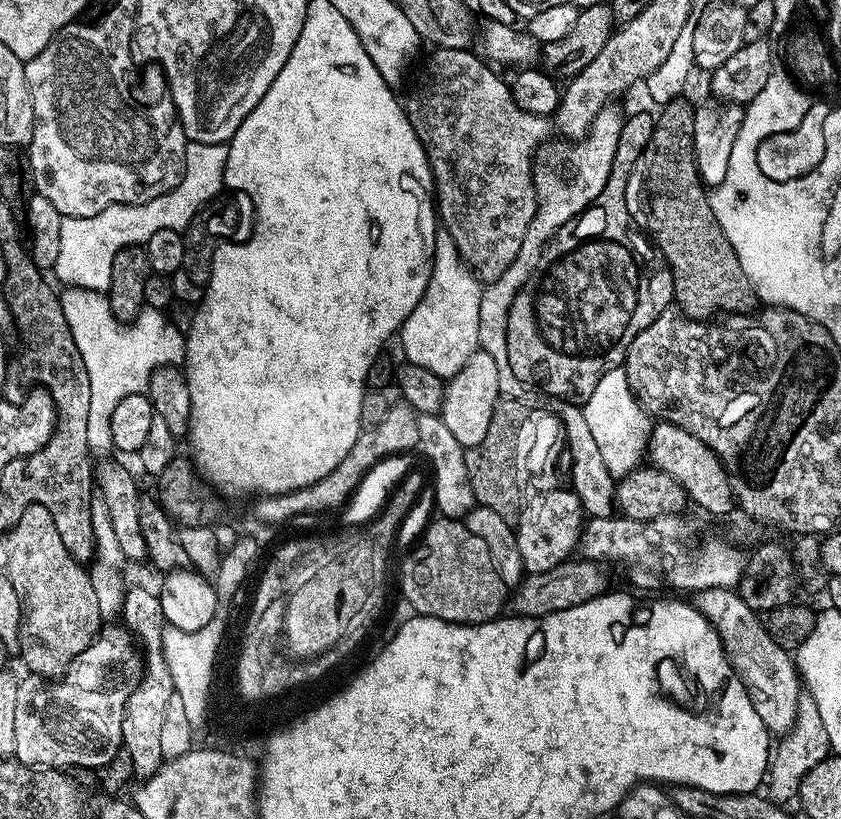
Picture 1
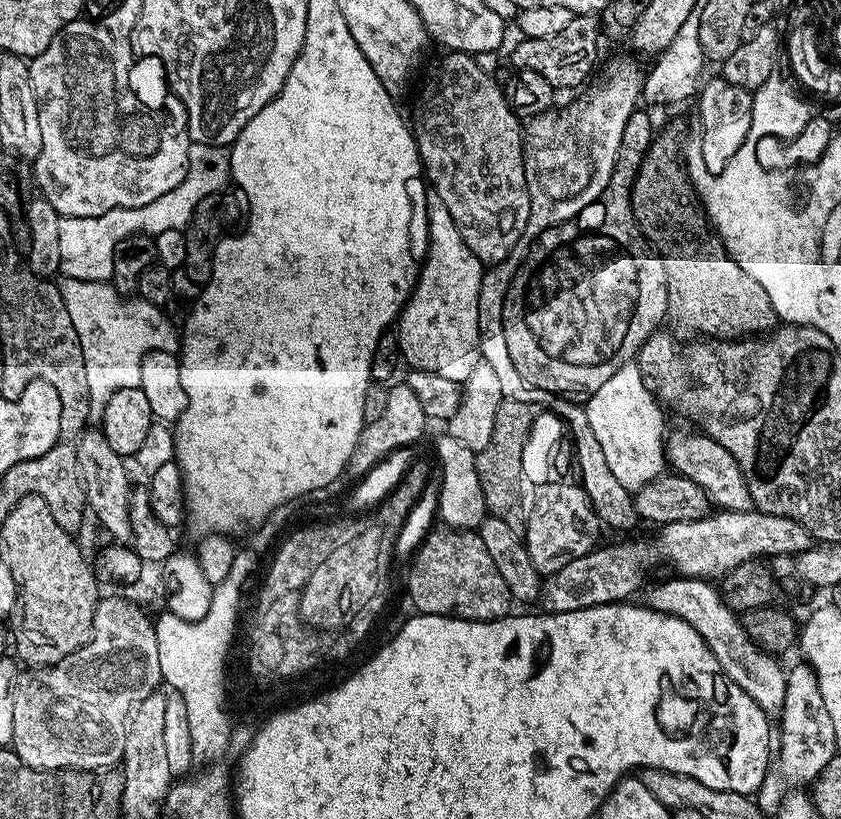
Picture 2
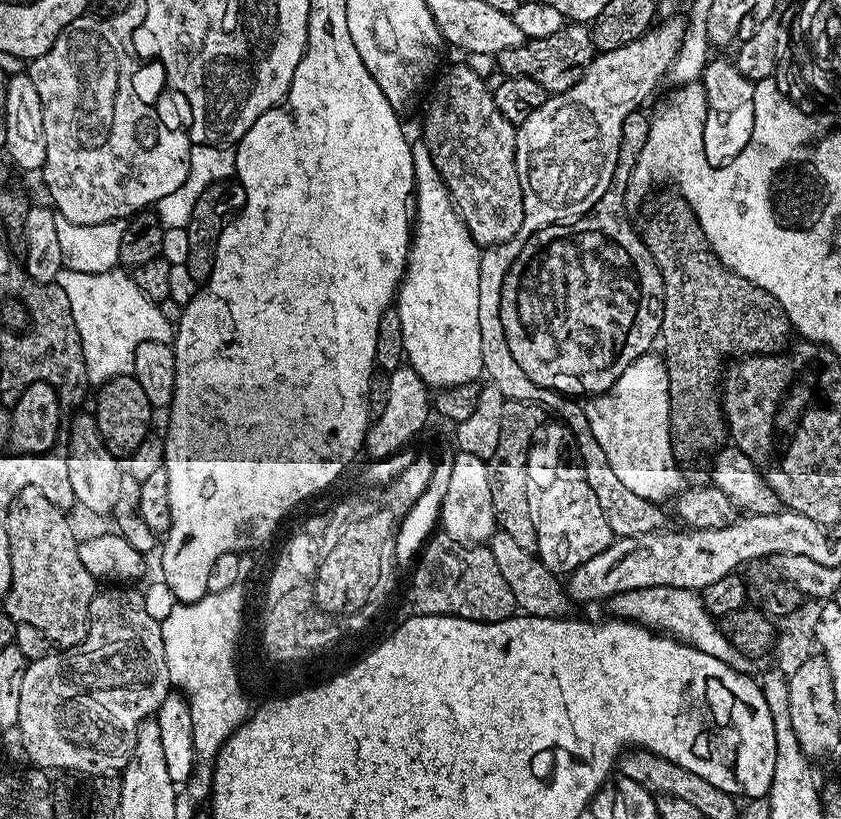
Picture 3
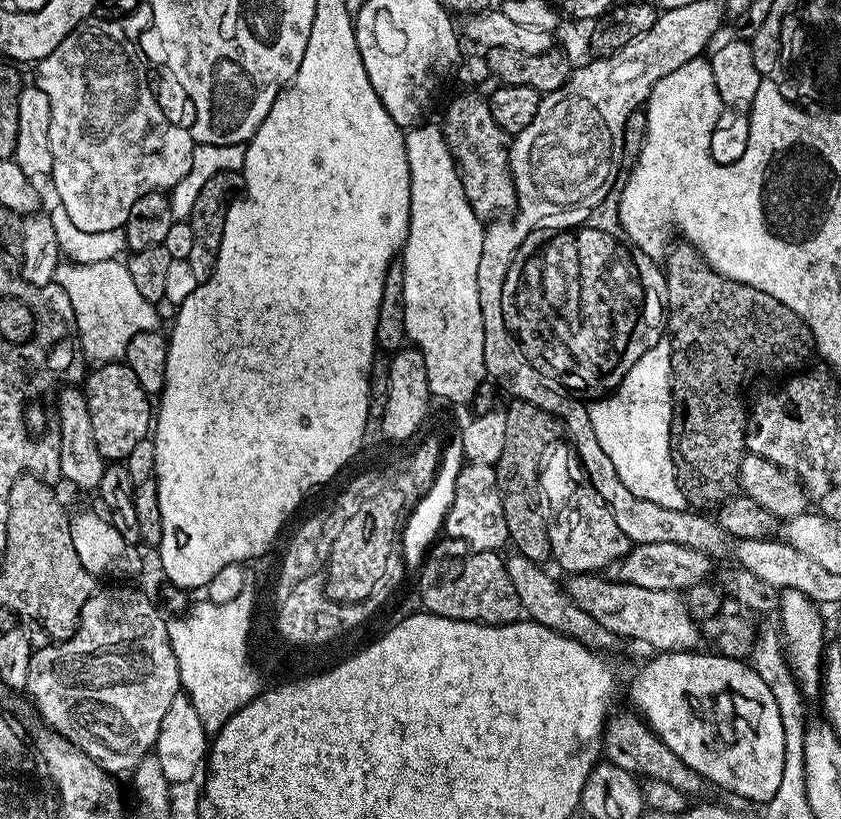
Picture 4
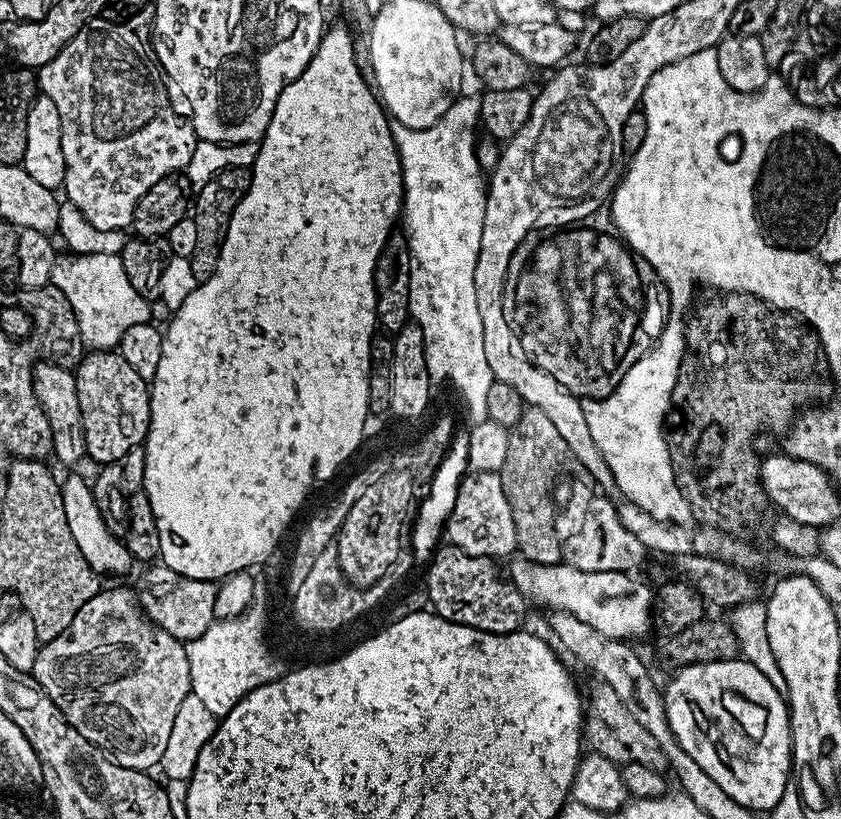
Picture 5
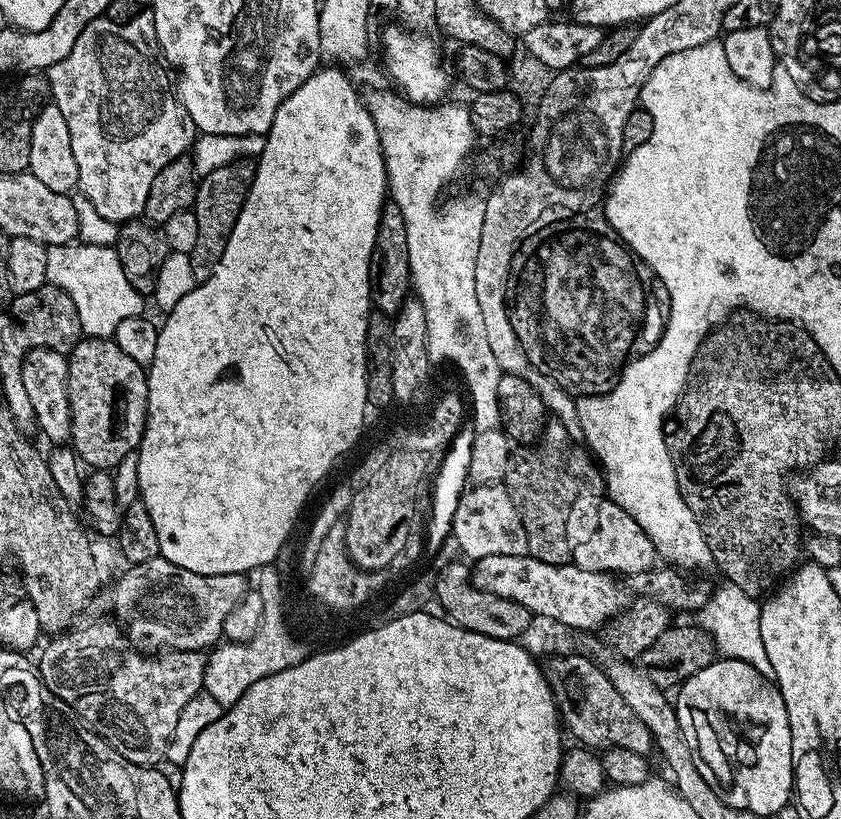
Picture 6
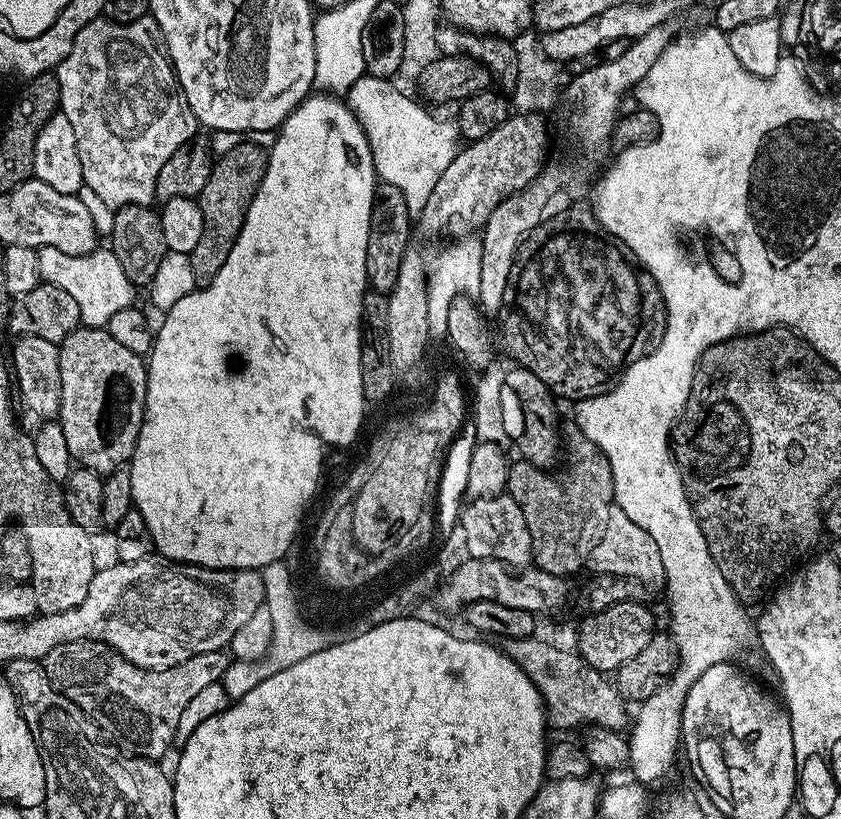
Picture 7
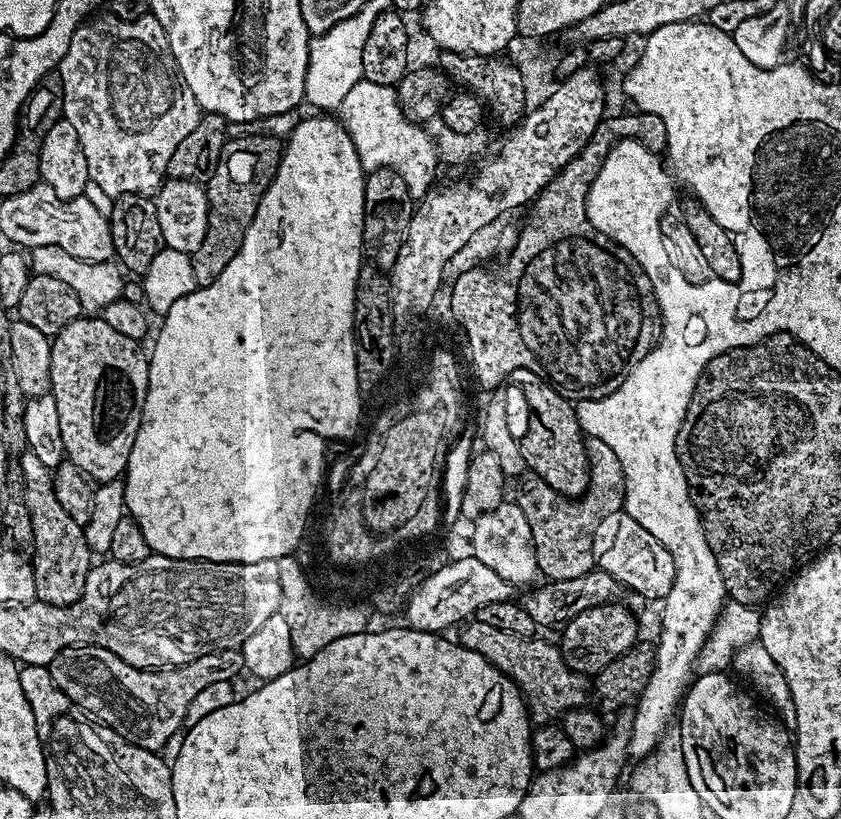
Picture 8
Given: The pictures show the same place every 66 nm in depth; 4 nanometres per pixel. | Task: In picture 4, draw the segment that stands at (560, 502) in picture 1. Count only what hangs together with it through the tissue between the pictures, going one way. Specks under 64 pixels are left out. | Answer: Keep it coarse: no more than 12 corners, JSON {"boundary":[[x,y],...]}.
{"boundary":[[580,492],[551,559],[567,574],[599,573],[630,542],[602,494]]}

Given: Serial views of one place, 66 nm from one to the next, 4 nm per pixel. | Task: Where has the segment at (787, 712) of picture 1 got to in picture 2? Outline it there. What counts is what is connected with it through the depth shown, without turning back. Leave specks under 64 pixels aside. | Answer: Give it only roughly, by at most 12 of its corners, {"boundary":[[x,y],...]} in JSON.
{"boundary":[[715,583],[649,590],[647,607],[690,622],[720,669],[779,713],[788,673],[746,634]]}

